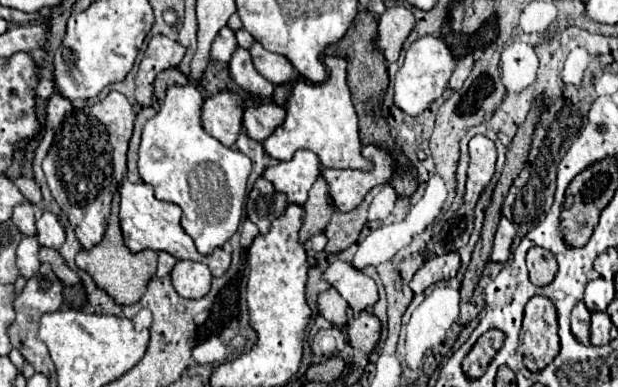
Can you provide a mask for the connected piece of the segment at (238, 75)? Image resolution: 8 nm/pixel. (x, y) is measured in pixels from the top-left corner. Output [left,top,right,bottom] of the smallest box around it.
[229,49,273,99]

